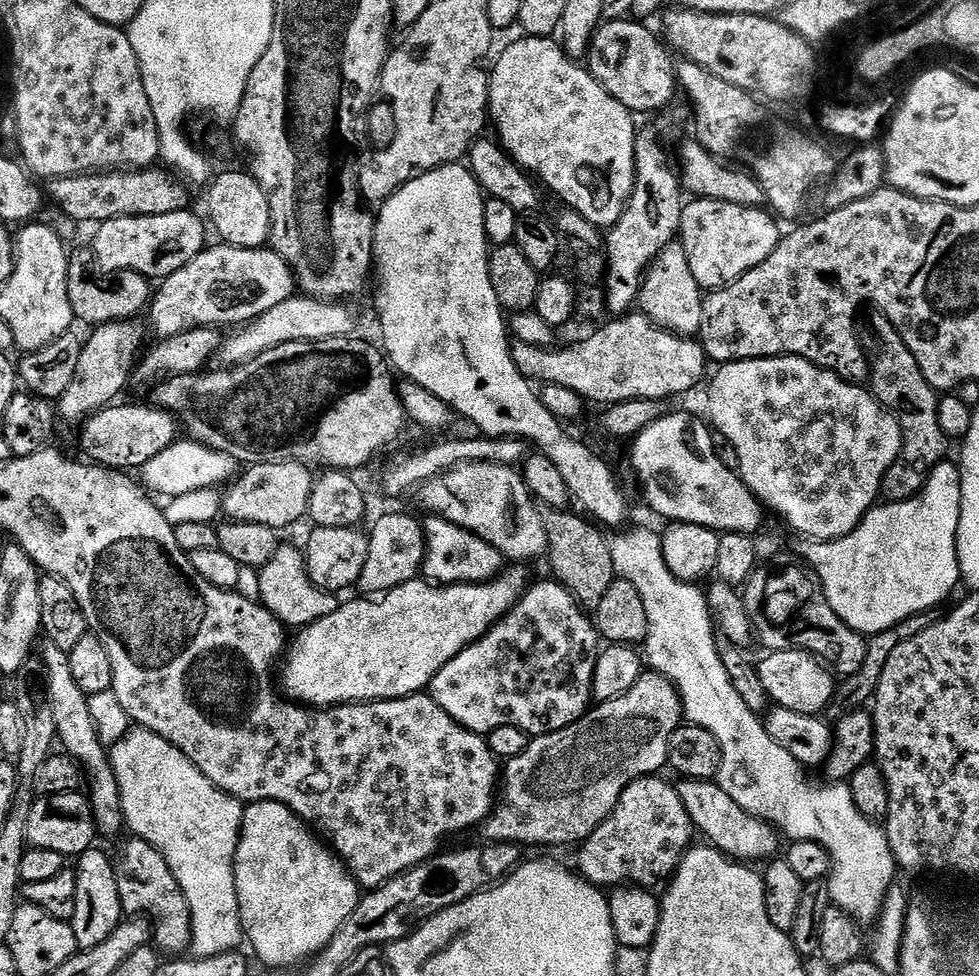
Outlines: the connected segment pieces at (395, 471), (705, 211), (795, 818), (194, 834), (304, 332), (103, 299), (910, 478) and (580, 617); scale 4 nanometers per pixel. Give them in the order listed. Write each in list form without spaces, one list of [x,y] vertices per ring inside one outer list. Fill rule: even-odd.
[[[498,436],[495,438],[479,438],[480,440],[444,440],[441,444],[432,444],[397,464],[392,464],[384,472],[384,492],[388,496],[404,496],[407,492],[415,493],[420,485],[430,478],[442,474],[459,464],[470,462],[490,462],[501,464],[507,468],[523,465],[530,455],[530,445],[527,440],[518,436]]]
[[[689,199],[682,210],[678,240],[684,245],[690,271],[698,278],[701,289],[724,288],[754,266],[766,262],[782,239],[776,223],[777,217],[763,207],[734,206],[725,200]]]
[[[631,528],[617,531],[611,537],[614,570],[619,579],[632,583],[638,594],[642,594],[648,623],[648,639],[642,645],[647,667],[665,676],[678,690],[680,705],[684,707],[683,719],[689,724],[702,726],[702,730],[710,730],[710,734],[718,738],[720,769],[715,778],[716,783],[722,790],[726,790],[726,794],[730,794],[730,798],[734,798],[734,802],[738,802],[738,806],[742,806],[742,810],[754,814],[759,820],[767,820],[769,824],[779,826],[789,841],[812,840],[821,844],[831,860],[831,872],[826,877],[831,903],[846,910],[846,914],[855,920],[875,921],[888,888],[894,884],[892,875],[898,872],[896,857],[888,845],[887,831],[877,821],[866,819],[858,806],[854,806],[854,798],[847,783],[824,782],[821,788],[815,788],[804,777],[806,772],[802,765],[793,756],[786,754],[786,750],[782,750],[774,738],[770,738],[765,721],[752,712],[746,702],[742,702],[738,690],[734,690],[734,682],[730,682],[730,674],[726,674],[726,666],[722,666],[716,645],[718,632],[714,627],[705,589],[699,583],[687,584],[670,574],[670,566],[666,566],[666,558],[662,558],[659,531]]]
[[[139,726],[129,729],[110,748],[127,831],[137,840],[150,842],[150,846],[154,846],[154,850],[166,858],[166,866],[170,866],[174,878],[178,878],[178,886],[182,886],[182,894],[186,894],[186,906],[190,906],[191,955],[197,960],[205,960],[235,952],[241,947],[239,944],[243,945],[246,940],[234,878],[234,858],[240,841],[245,805],[235,796],[214,786],[214,782],[210,782],[210,778],[206,778],[206,774],[202,774],[202,770],[198,770],[198,766],[194,766],[194,762],[190,762],[182,750],[178,750],[178,746],[166,742],[166,738]]]
[[[293,294],[286,302],[278,302],[274,310],[266,310],[258,318],[249,320],[247,324],[237,327],[229,336],[223,337],[218,353],[219,363],[226,368],[237,368],[247,360],[258,358],[258,354],[266,354],[274,346],[282,346],[295,340],[325,340],[339,336],[351,336],[357,330],[356,316],[344,302],[316,300],[313,296]]]
[[[84,246],[81,252],[73,251],[68,258],[68,293],[73,317],[87,326],[113,324],[119,320],[133,320],[139,312],[149,307],[154,295],[149,277],[130,270],[108,272],[96,260],[91,247]]]
[[[872,310],[869,313],[869,316],[859,317],[858,335],[860,345],[868,355],[870,391],[876,401],[895,416],[902,434],[902,450],[890,470],[886,470],[880,490],[885,501],[910,500],[919,496],[928,485],[935,468],[945,463],[947,456],[944,455],[950,441],[942,426],[938,426],[940,396],[930,382],[926,382],[914,354],[910,354],[910,346],[906,346],[902,334],[898,334],[883,312]]]
[[[555,579],[534,583],[480,640],[450,658],[432,679],[430,695],[450,718],[472,732],[487,734],[498,726],[514,726],[529,737],[545,736],[578,722],[593,703],[592,683],[602,641],[593,617]]]

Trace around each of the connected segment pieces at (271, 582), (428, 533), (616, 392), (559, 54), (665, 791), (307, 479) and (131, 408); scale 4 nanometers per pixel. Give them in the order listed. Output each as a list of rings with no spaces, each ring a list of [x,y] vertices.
[[[288,542],[281,543],[274,558],[270,558],[270,562],[266,562],[266,566],[259,569],[259,573],[261,582],[259,603],[271,610],[289,629],[307,629],[315,620],[326,618],[326,614],[330,614],[338,607],[337,597],[333,593],[323,592],[321,588],[317,588],[308,577],[308,566],[301,549],[299,552]]]
[[[429,515],[427,519],[423,521],[424,541],[428,543],[422,569],[423,579],[443,586],[446,584],[486,583],[488,580],[493,580],[500,575],[506,561],[502,553],[494,550],[494,546],[490,546],[490,542],[478,538],[473,532],[466,530],[462,526],[456,526],[454,522],[442,519],[441,516]]]
[[[636,310],[631,314],[625,314],[619,318],[609,319],[609,324],[604,324],[589,340],[580,340],[569,348],[556,348],[557,346],[541,346],[539,344],[527,344],[518,339],[511,341],[510,347],[514,366],[528,380],[543,386],[566,386],[566,390],[574,390],[585,401],[593,400],[596,404],[611,406],[621,404],[627,400],[663,400],[671,401],[671,396],[680,396],[691,388],[700,384],[704,376],[704,367],[710,364],[704,355],[704,347],[699,339],[679,336],[673,332],[667,332],[654,323],[649,316]]]
[[[542,36],[519,39],[500,57],[497,55],[496,65],[490,68],[488,110],[494,128],[496,124],[498,143],[545,189],[548,187],[554,195],[561,196],[567,207],[578,210],[582,218],[602,230],[613,228],[622,218],[636,181],[638,127],[632,121],[633,113],[610,95],[583,63],[570,59],[555,39]]]
[[[659,775],[644,776],[626,786],[618,806],[579,845],[574,868],[589,884],[601,890],[623,884],[652,886],[648,884],[667,881],[676,871],[693,843],[694,829],[675,787],[660,779]]]
[[[283,460],[273,464],[254,464],[245,472],[248,473],[244,477],[241,475],[228,493],[223,493],[222,512],[228,520],[258,522],[277,530],[285,530],[307,517],[314,483],[313,469],[309,465],[299,460]]]
[[[113,403],[101,412],[96,412],[83,421],[80,432],[80,448],[89,461],[102,468],[117,470],[143,469],[150,458],[158,458],[162,450],[176,443],[182,432],[182,425],[165,408],[158,408],[151,403],[120,404]]]

